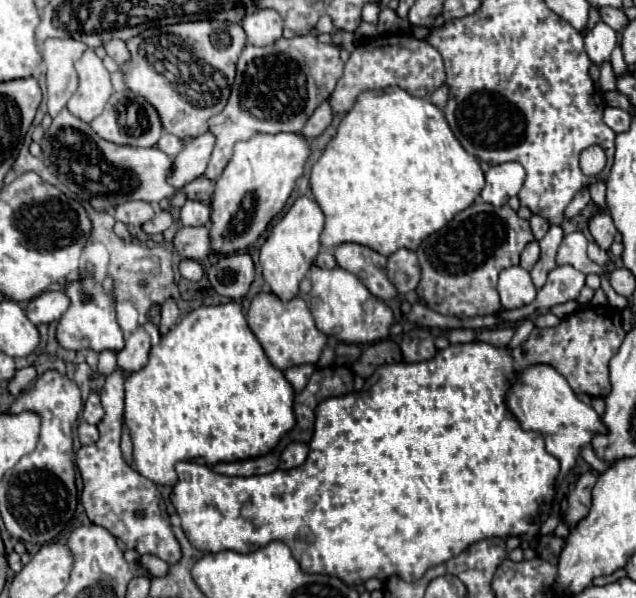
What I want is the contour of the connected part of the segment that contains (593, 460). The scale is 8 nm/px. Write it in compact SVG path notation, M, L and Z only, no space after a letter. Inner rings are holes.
M583 445L581 447L581 453L579 453L595 471L599 471L599 473L603 473L607 467L609 467L609 463L603 463L595 453L593 453L593 449L591 449L591 445Z

